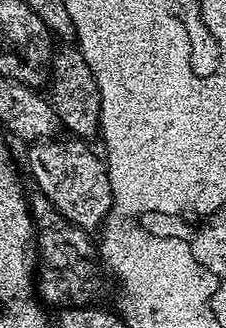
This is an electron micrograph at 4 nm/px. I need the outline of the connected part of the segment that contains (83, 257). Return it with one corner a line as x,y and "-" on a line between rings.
32,191
29,196
31,218
35,226
35,247
37,249
37,292
48,305
63,306
75,302
91,302
95,296
95,268
91,265
97,256
97,248
82,228
70,224
49,202
43,192

